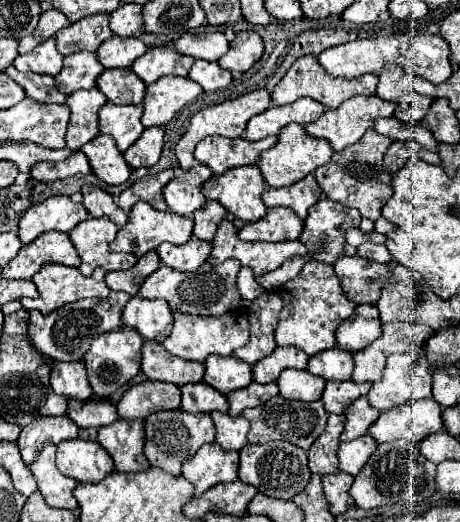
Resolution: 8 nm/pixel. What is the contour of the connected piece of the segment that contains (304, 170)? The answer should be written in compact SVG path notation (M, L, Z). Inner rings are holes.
M289 123L287 127L281 129L277 145L261 153L257 167L261 169L269 187L287 187L287 185L301 181L307 173L313 173L317 167L321 167L325 161L329 161L331 155L333 155L333 149L327 141L307 135L299 123Z

